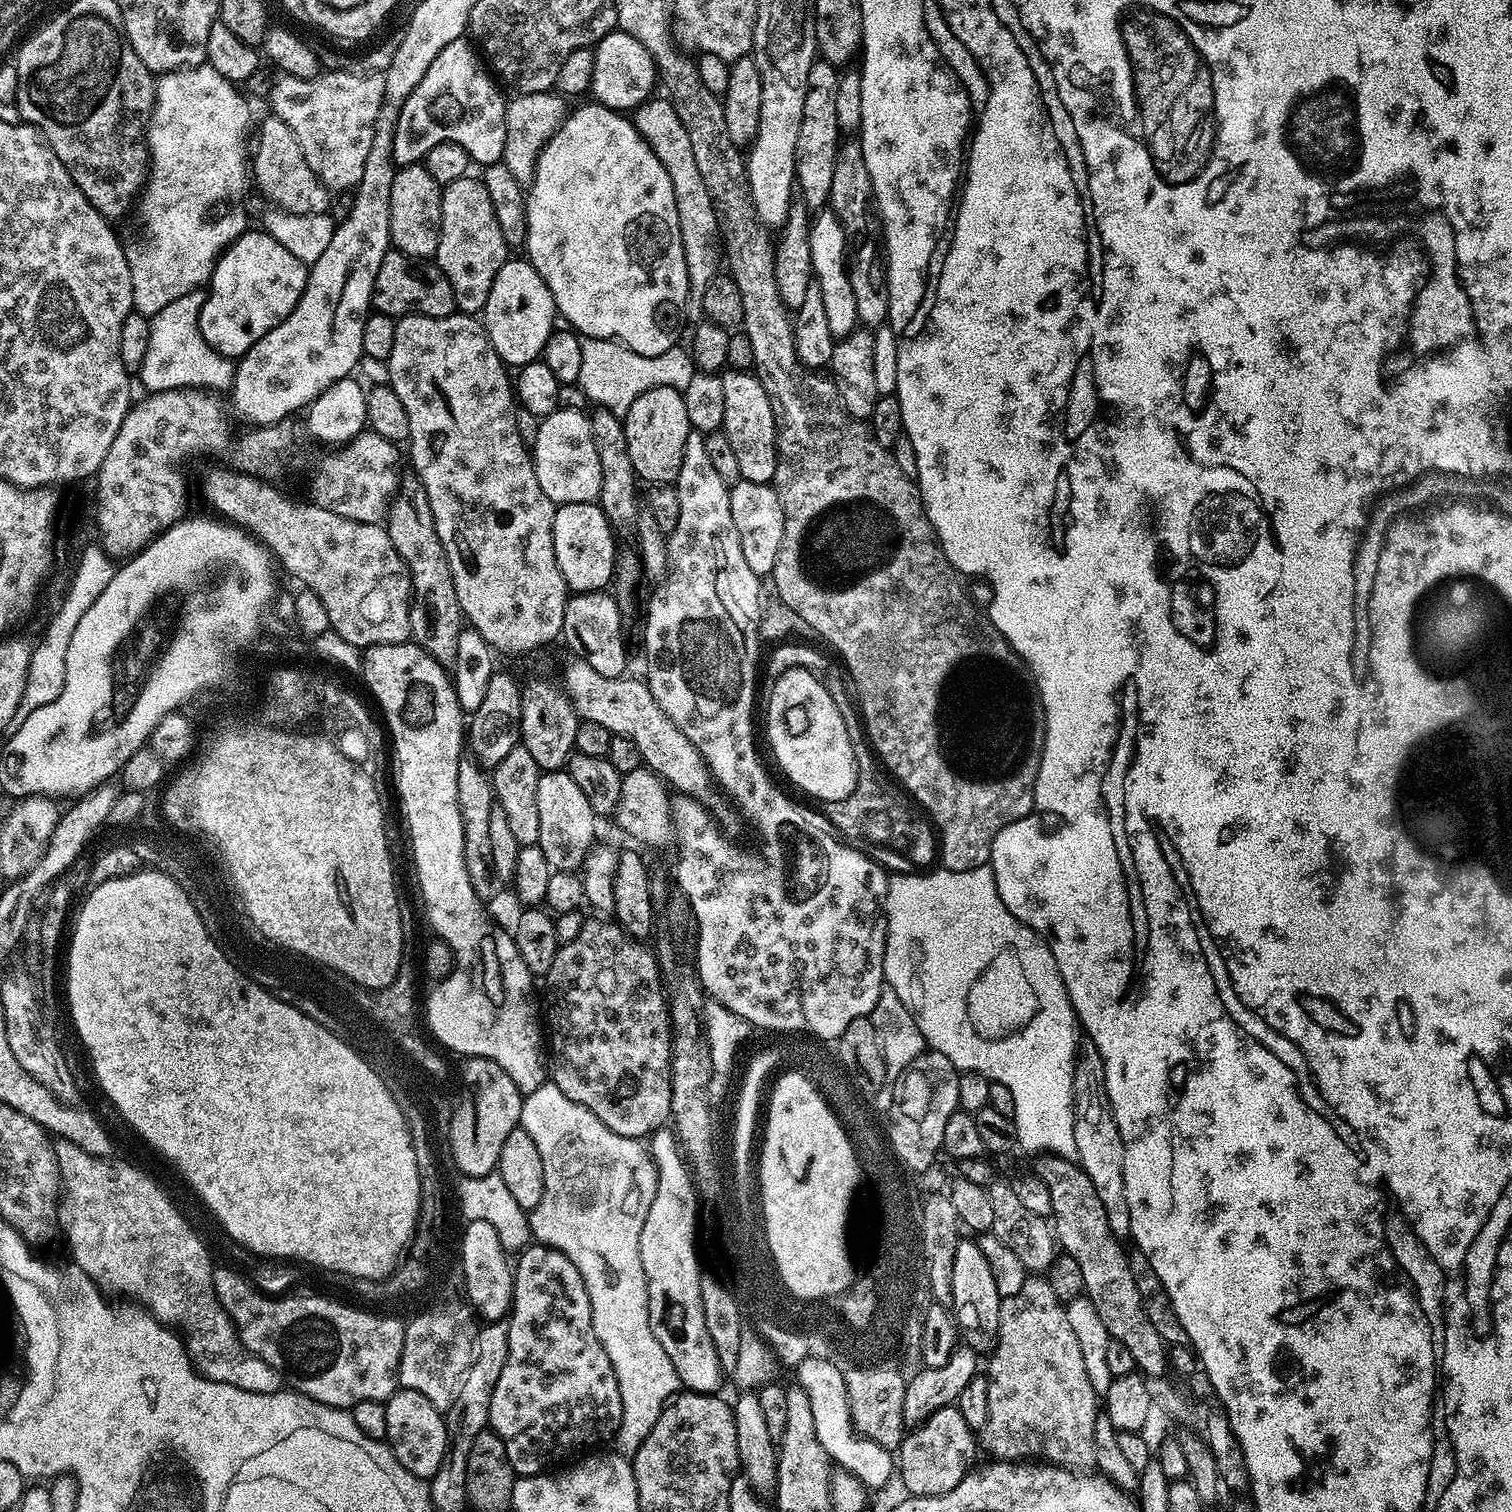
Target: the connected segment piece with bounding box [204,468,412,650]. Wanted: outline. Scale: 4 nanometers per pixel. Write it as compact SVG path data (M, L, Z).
M216 468L208 477L204 480L204 496L221 512L219 515L223 517L225 521L231 522L249 532L272 553L273 557L293 576L296 580L301 580L303 587L310 591L321 600L326 608L326 613L329 615L329 622L331 629L337 634L341 635L346 642L350 642L354 647L367 650L373 648L375 644L402 644L405 643L411 637L412 634L412 578L408 573L408 567L406 562L398 554L398 550L394 550L394 542L390 542L390 534L387 527L383 523L367 524L366 522L358 522L357 520L351 520L350 518L342 518L342 514L334 514L330 510L326 510L322 506L313 504L311 502L305 502L305 504L299 504L296 500L287 500L278 489L274 488L270 484L263 484L260 478L255 475L244 473L237 470L234 472L230 468Z

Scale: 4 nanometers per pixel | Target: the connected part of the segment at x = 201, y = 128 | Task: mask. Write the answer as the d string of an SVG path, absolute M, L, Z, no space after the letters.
M206 62L196 65L195 68L177 68L174 72L163 73L163 75L161 75L159 79L156 80L156 104L152 108L152 116L150 119L148 119L148 126L146 129L146 145L150 157L150 171L148 173L146 183L144 184L142 191L138 196L138 206L140 202L140 233L138 233L132 241L127 241L126 244L128 265L130 266L130 278L132 279L132 307L135 309L135 311L141 312L143 316L149 318L154 317L158 314L158 310L162 310L162 306L170 306L170 302L174 302L174 298L182 298L182 294L190 294L190 290L194 290L195 288L204 288L205 285L207 285L212 279L212 271L216 269L216 261L220 259L220 253L223 252L224 249L232 243L232 241L239 238L241 232L245 231L245 224L243 225L240 221L235 220L235 218L232 217L232 200L240 200L243 198L244 183L246 183L247 180L249 183L250 180L250 140L248 144L248 127L250 127L252 124L252 112L250 109L248 109L248 104L246 101L244 101L243 94L240 93L236 88L239 87L237 87L233 81L222 78L222 74L218 74L218 70L214 70Z

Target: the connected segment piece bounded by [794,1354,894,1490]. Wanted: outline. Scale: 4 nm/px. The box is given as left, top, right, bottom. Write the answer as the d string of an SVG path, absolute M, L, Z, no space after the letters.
M805 1355L795 1365L795 1383L810 1398L810 1411L814 1414L814 1430L818 1430L818 1442L826 1450L829 1461L843 1471L851 1473L864 1483L865 1489L880 1488L894 1476L894 1456L878 1442L870 1442L859 1435L850 1418L850 1402L846 1394L846 1382L841 1365L831 1364L824 1356Z

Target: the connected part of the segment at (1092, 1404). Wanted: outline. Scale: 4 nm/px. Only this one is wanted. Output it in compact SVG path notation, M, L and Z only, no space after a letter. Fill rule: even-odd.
M1046 1278L1025 1279L1022 1290L1013 1296L1005 1296L1000 1302L998 1314L998 1334L996 1346L991 1353L992 1361L988 1364L986 1375L988 1377L988 1389L990 1390L990 1418L986 1418L986 1426L979 1429L978 1440L997 1461L1023 1461L1025 1458L1042 1458L1038 1456L1048 1455L1047 1458L1053 1465L1065 1466L1071 1470L1084 1470L1095 1465L1094 1458L1094 1418L1098 1411L1098 1393L1090 1386L1090 1378L1086 1374L1086 1366L1082 1363L1082 1350L1078 1350L1078 1338L1074 1338L1074 1330L1070 1330L1070 1322L1066 1322L1066 1304L1054 1294L1050 1282Z

